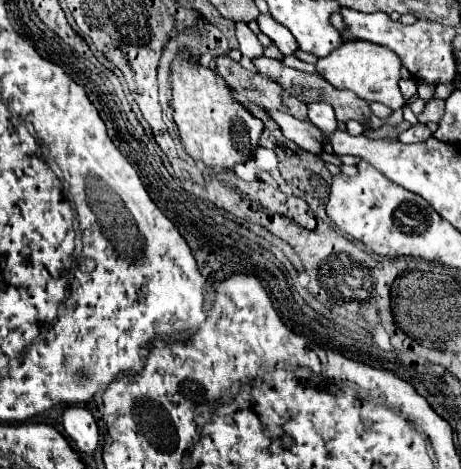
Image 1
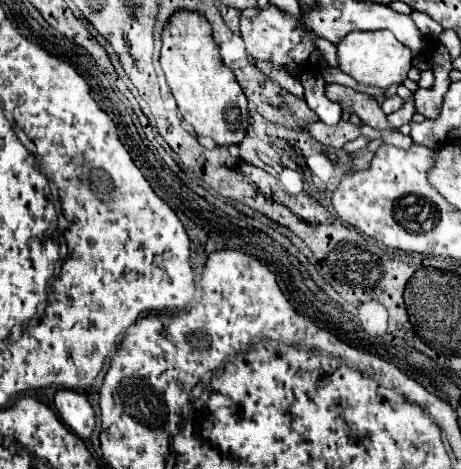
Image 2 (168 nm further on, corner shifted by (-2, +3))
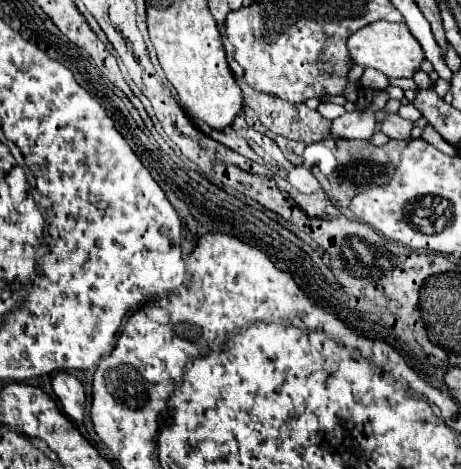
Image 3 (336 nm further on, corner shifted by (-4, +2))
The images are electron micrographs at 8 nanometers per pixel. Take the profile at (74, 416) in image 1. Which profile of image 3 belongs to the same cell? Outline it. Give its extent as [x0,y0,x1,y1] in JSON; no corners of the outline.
[53,373,85,423]

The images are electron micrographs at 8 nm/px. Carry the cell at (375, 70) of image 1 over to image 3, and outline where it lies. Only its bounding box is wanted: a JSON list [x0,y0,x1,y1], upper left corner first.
[349,21,423,79]

